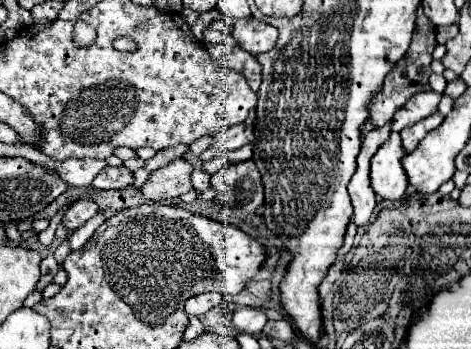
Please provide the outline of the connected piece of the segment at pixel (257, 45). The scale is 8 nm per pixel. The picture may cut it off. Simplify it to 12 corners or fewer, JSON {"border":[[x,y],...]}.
{"border":[[250,17],[232,21],[234,37],[252,55],[270,51],[276,27]]}

